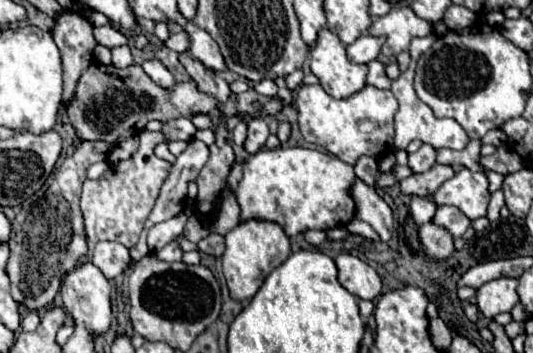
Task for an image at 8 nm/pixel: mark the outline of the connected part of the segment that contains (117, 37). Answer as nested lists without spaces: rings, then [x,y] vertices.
[[[111,24],[95,28],[95,38],[101,46],[107,46],[107,48],[117,48],[117,46],[127,42],[127,38],[117,28],[113,28]]]

